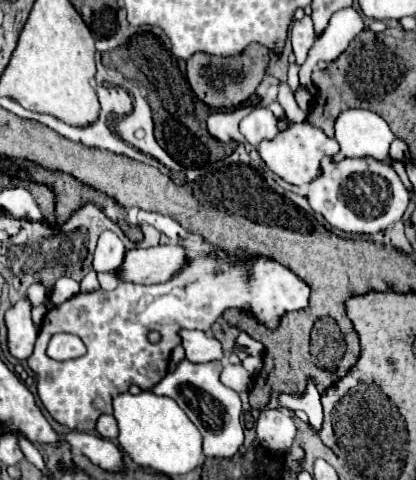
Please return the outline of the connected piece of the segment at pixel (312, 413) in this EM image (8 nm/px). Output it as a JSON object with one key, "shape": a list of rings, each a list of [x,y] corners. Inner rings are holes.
{"shape":[[[308,381],[308,387],[306,387],[306,395],[304,397],[292,397],[292,395],[280,395],[280,403],[284,407],[290,407],[290,409],[302,409],[308,419],[310,419],[310,425],[320,431],[322,429],[322,421],[324,421],[324,411],[322,411],[322,401],[320,401],[320,393],[316,391],[316,387],[312,385],[312,381]]]}

